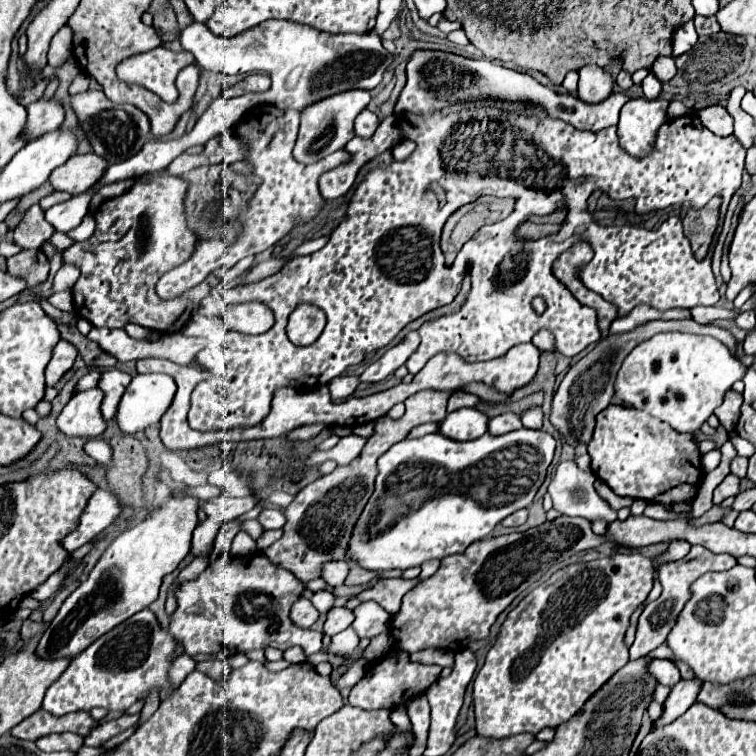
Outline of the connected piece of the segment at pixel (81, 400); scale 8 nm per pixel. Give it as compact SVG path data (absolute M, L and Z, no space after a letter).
M98 387L76 393L58 415L58 429L68 437L98 437L106 429L106 421L100 413L100 403L102 391Z

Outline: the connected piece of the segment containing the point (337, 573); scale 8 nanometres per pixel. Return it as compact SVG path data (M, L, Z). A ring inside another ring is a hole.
M332 561L330 565L324 565L322 579L326 579L330 587L340 587L344 585L348 573L350 573L350 565L346 561Z

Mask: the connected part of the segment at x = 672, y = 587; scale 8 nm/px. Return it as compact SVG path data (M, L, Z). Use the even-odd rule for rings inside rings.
M692 545L690 553L678 561L666 561L666 563L660 563L658 565L658 579L662 583L662 595L648 603L638 619L638 629L636 629L636 639L634 639L634 645L630 647L630 659L640 659L644 657L646 653L650 653L652 649L656 649L658 645L666 643L666 637L668 633L672 631L676 619L678 619L678 613L682 611L682 607L686 605L686 601L690 599L690 585L702 577L704 573L708 571L726 571L730 567L738 565L736 557L734 555L716 555L712 551L708 551L706 547L702 545Z

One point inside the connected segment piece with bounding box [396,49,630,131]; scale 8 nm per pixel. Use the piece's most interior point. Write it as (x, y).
(436, 79)

